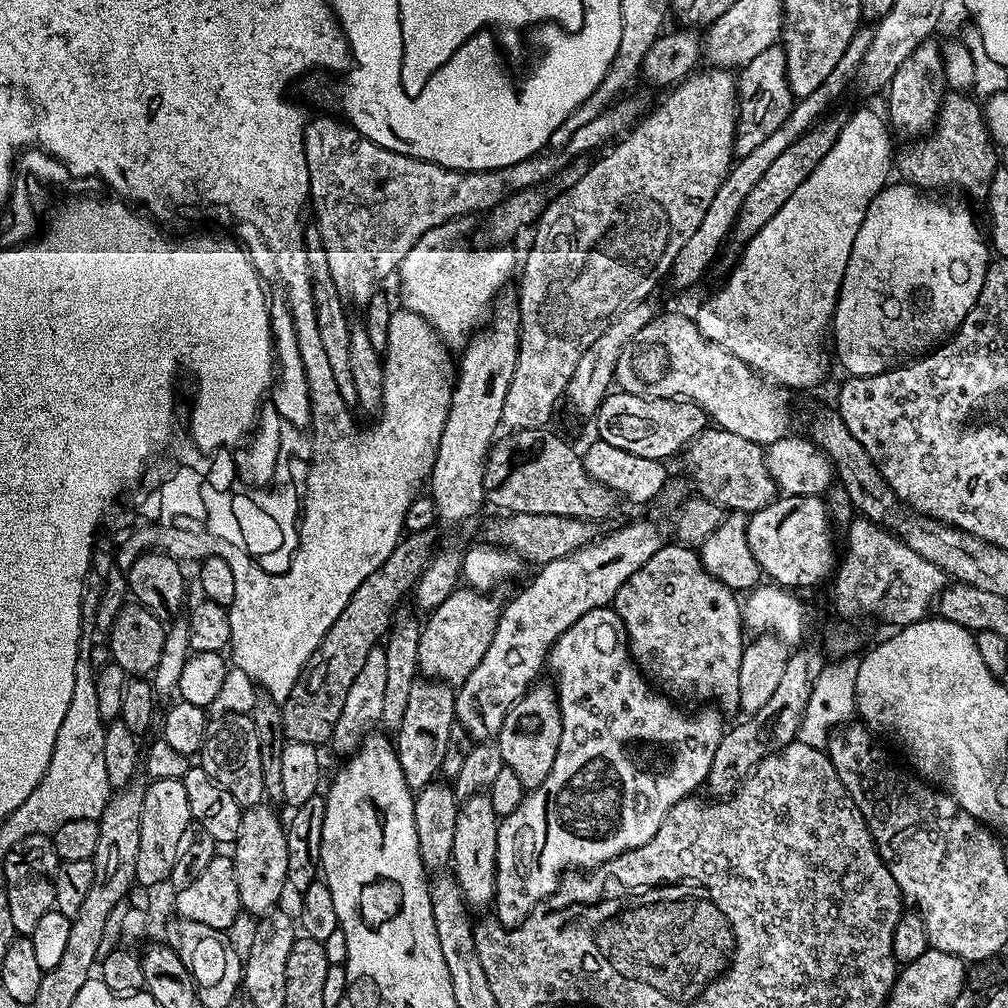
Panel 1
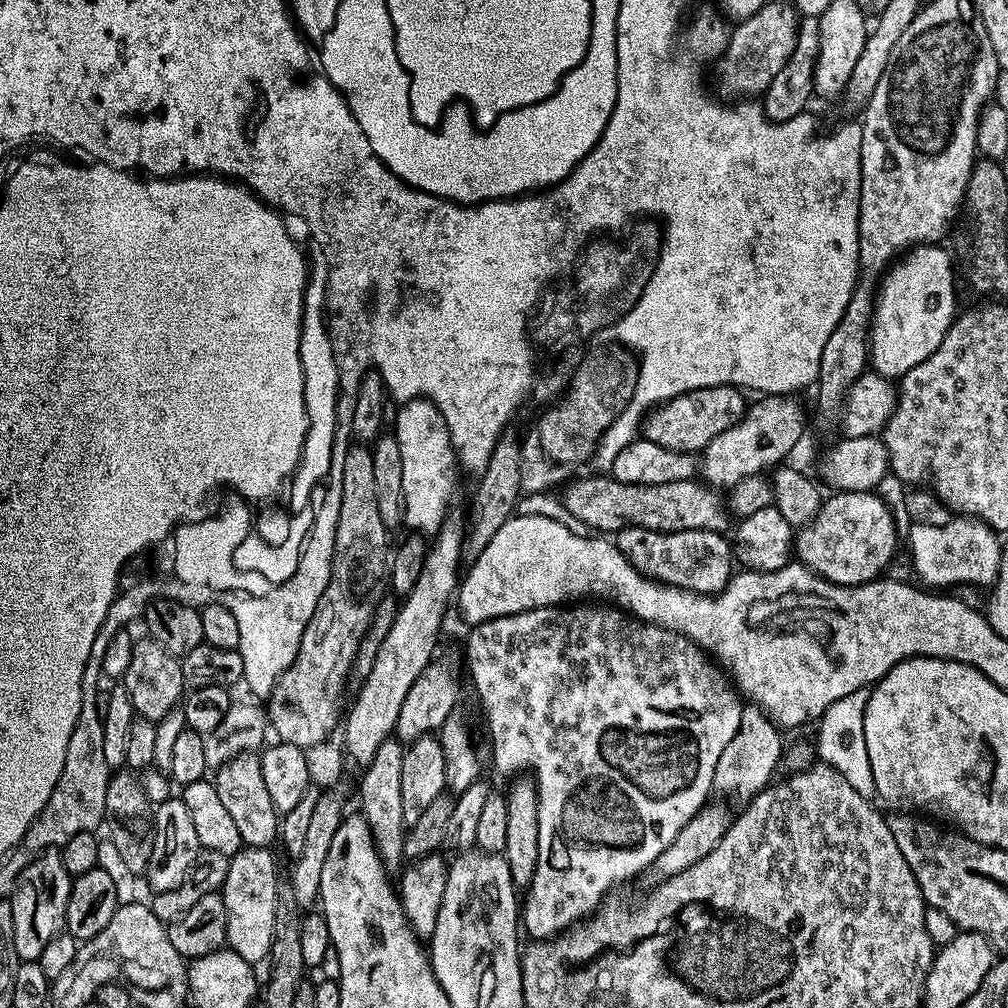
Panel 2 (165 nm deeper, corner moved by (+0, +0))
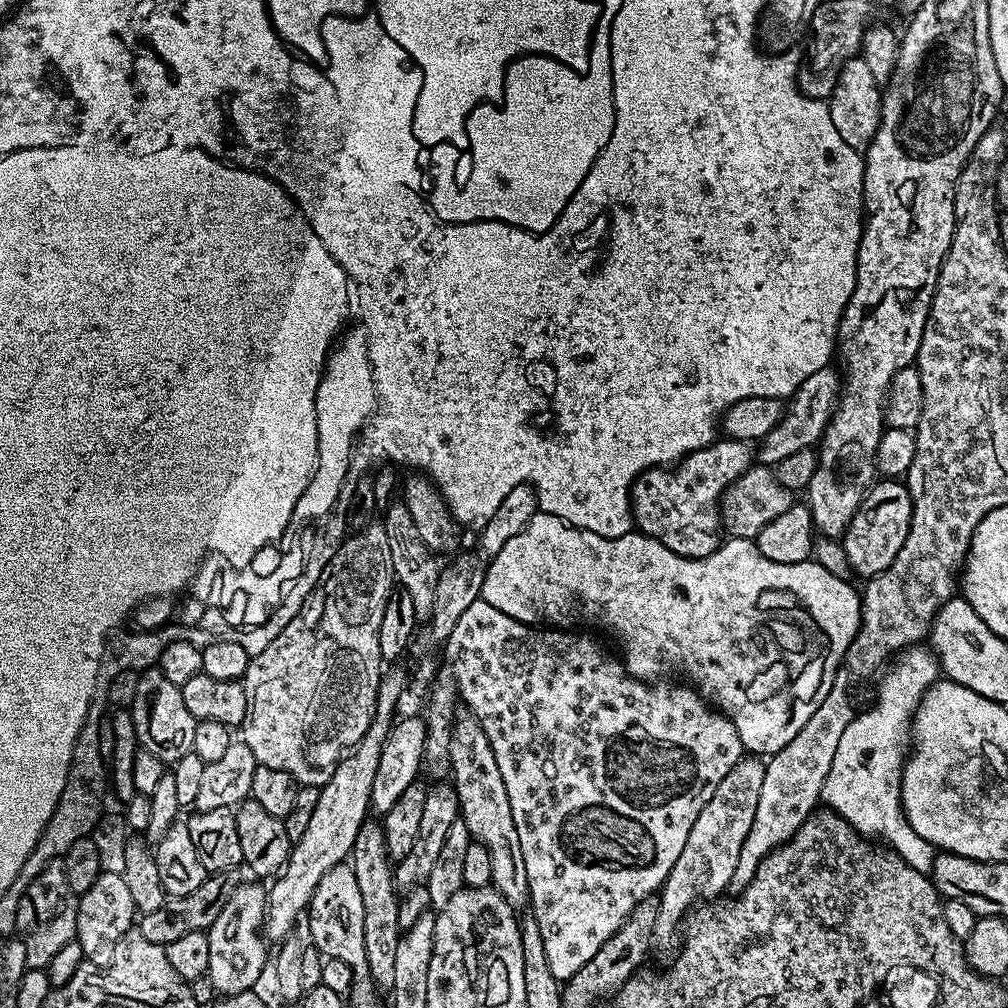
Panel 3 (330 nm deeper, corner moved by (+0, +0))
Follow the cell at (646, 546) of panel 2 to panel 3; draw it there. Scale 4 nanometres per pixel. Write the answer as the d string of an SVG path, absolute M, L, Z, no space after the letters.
M717 439L707 444L702 450L694 450L683 460L672 467L649 468L647 472L640 473L632 484L632 519L635 527L641 533L674 550L674 554L685 556L691 560L706 558L715 552L722 543L722 525L720 523L720 500L724 491L746 474L746 470L754 463L754 448L746 440Z

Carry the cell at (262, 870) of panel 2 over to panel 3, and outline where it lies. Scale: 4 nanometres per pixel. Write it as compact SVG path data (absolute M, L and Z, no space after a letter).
M263 883L240 884L231 889L228 894L226 906L222 906L222 914L214 918L214 922L207 928L208 941L210 942L210 962L208 963L207 983L212 983L212 988L216 992L221 992L221 997L227 998L237 996L243 992L253 991L260 980L260 975L264 972L264 963L269 963L269 945L266 943L264 934L264 918L268 915L268 894Z

